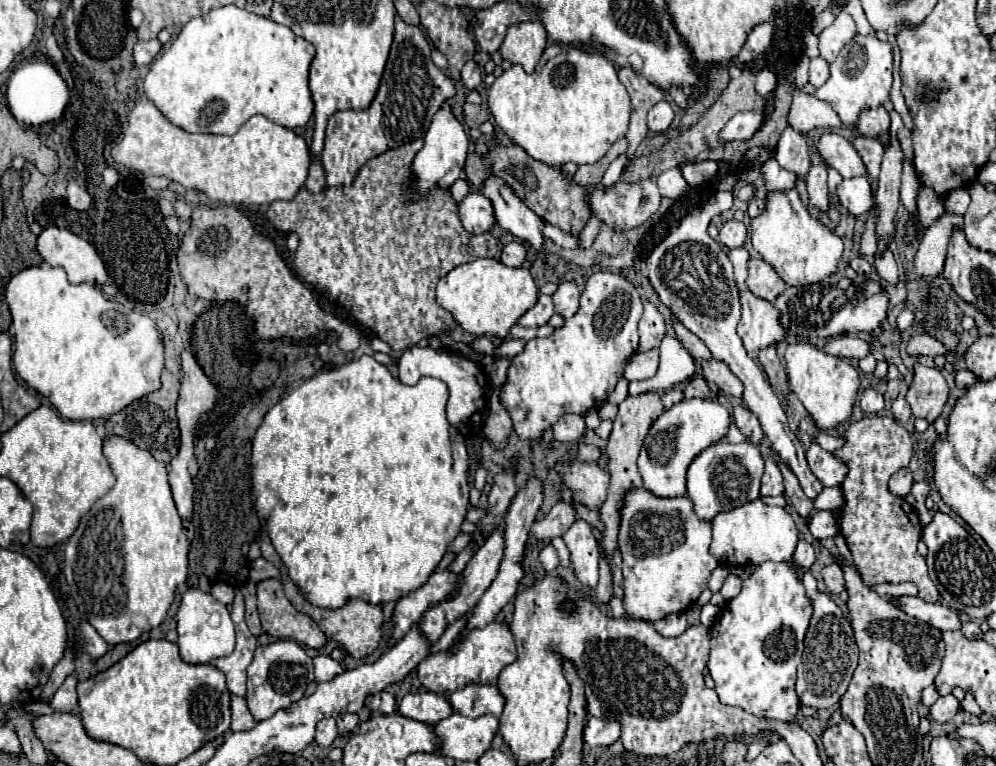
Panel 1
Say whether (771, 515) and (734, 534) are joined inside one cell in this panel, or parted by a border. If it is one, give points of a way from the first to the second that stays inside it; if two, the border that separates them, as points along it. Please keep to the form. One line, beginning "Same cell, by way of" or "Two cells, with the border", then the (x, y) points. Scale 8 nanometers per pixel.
Same cell, by way of (757, 532)

